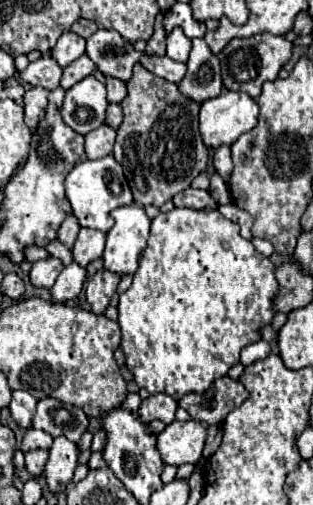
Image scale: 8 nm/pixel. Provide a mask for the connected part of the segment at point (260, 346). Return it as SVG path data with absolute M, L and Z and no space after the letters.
M265 340L253 342L241 350L241 362L243 362L243 366L251 366L251 362L259 362L259 360L267 358L269 354L271 354L271 346Z

